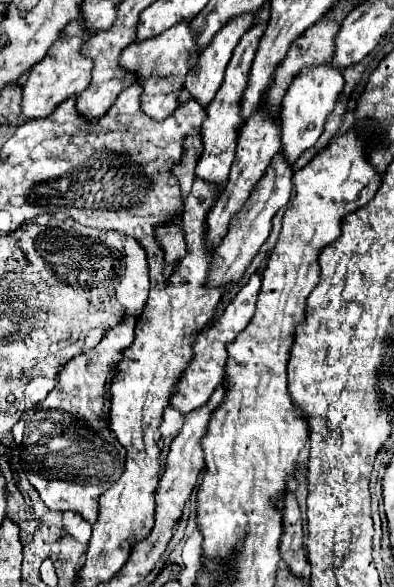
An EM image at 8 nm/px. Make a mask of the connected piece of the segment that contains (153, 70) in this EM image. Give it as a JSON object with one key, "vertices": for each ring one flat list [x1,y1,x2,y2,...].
{"vertices":[[179,22,179,26,173,26,167,32,149,38,147,42,131,42,119,56,119,68,137,76,137,82,143,88,141,110,155,122,161,122,177,108,185,76,197,62,197,58,199,52,195,50,195,34,191,32,187,22]]}

